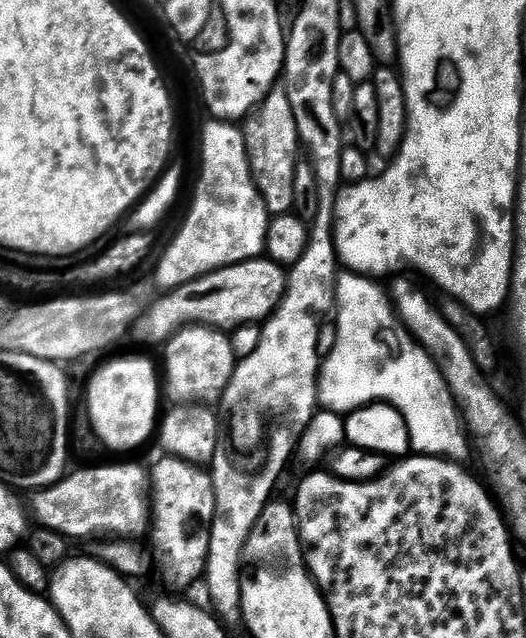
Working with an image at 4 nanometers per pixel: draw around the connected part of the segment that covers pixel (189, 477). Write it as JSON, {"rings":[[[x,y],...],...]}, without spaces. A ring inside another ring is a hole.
{"rings":[[[165,456],[162,462],[151,466],[151,534],[153,530],[153,554],[157,557],[157,570],[169,586],[185,590],[193,581],[200,579],[205,572],[209,557],[209,530],[213,527],[213,516],[217,512],[213,480],[205,474],[200,465],[185,461],[176,456]]]}

